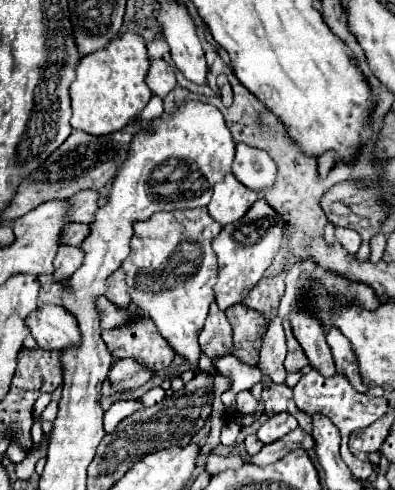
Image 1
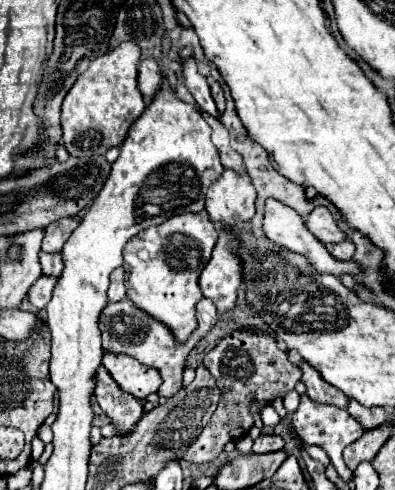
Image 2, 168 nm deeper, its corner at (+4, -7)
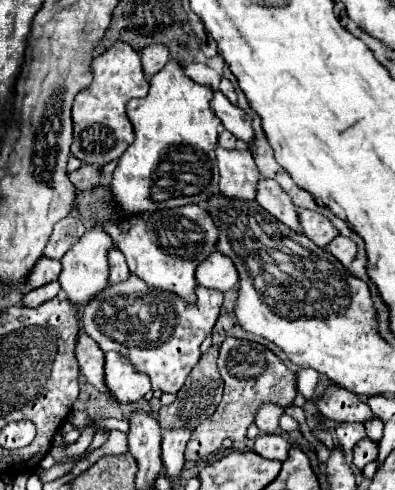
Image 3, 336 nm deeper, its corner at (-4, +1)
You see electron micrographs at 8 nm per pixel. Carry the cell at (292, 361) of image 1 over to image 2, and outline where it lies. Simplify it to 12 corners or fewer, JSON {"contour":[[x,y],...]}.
{"contour":[[248,330],[204,356],[222,400],[184,452],[212,462],[258,410],[302,378],[276,340]]}

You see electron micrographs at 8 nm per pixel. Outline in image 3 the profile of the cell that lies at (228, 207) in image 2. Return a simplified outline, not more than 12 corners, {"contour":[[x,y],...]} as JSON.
{"contour":[[216,148],[220,194],[254,200],[260,172],[248,150]]}

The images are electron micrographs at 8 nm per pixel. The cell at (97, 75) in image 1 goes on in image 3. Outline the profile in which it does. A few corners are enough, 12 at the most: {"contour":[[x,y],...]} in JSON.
{"contour":[[140,52],[96,56],[72,106],[72,154],[106,164],[132,144],[132,98],[148,96]]}

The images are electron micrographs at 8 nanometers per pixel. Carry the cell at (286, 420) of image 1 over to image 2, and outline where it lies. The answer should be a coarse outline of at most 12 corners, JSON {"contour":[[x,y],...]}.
{"contour":[[262,434],[254,440],[254,454],[278,452],[284,440],[276,434]]}

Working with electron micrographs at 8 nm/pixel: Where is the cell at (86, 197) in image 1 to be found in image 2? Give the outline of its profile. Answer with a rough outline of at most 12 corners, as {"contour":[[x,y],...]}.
{"contour":[[60,218],[46,228],[42,250],[60,252],[78,220]]}

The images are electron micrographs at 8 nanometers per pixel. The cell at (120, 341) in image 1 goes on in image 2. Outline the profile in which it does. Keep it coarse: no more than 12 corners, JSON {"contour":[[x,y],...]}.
{"contour":[[106,352],[114,382],[138,400],[156,392],[158,370],[132,356]]}

